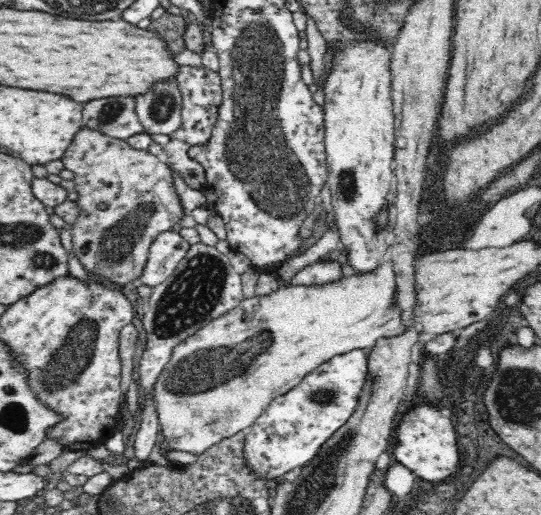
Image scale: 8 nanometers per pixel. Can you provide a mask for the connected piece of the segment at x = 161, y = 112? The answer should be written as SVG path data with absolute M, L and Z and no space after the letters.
M174 77L156 82L153 90L134 97L135 112L146 133L170 135L180 127L183 97L177 82Z

